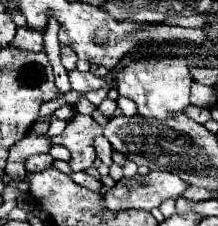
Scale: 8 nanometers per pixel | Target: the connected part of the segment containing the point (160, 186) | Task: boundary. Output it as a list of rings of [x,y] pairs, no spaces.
[[[153,170],[149,174],[135,174],[133,178],[121,178],[109,192],[105,192],[105,206],[109,210],[151,210],[163,200],[179,198],[189,188],[177,174]]]

